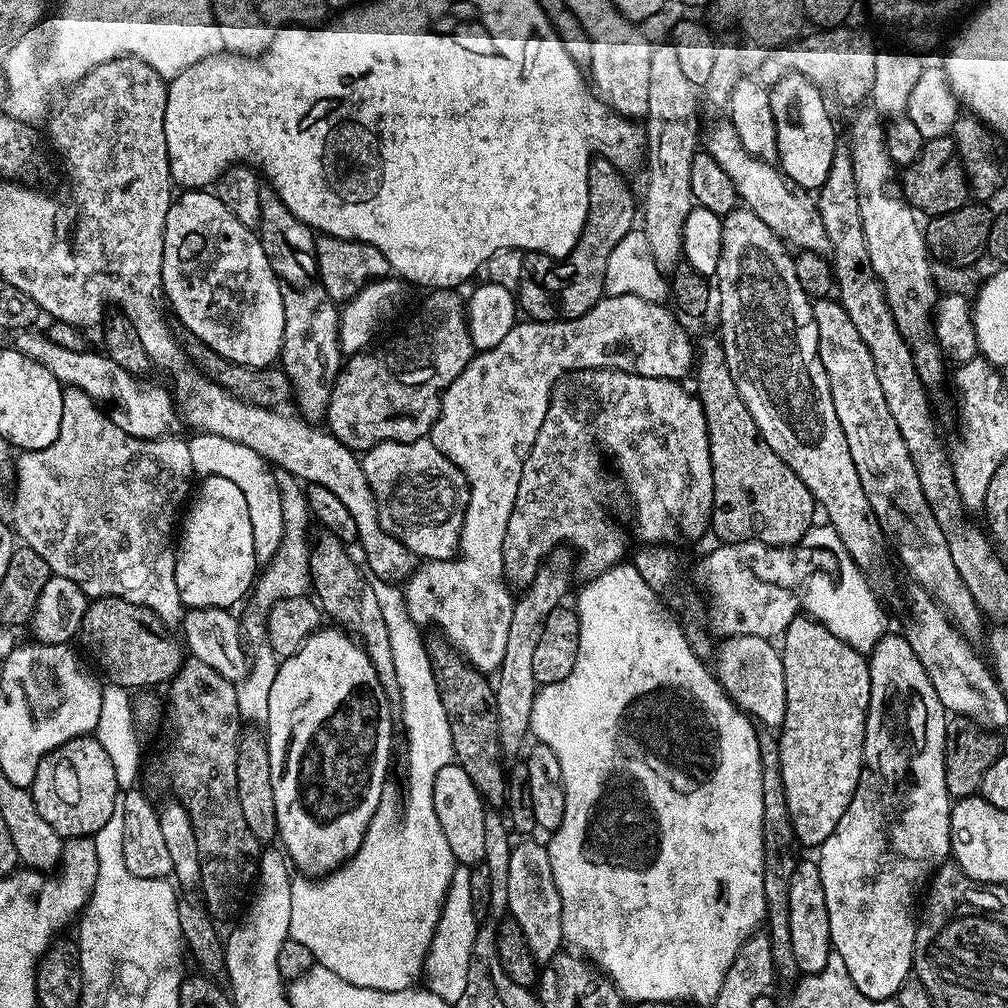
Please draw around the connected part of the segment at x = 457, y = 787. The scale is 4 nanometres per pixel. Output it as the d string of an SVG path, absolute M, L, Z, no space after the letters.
M450 763L438 770L438 778L434 778L432 787L432 811L438 814L438 822L442 834L446 834L446 842L454 854L457 865L476 866L483 861L485 855L485 800L470 782L470 774L462 770L458 763Z

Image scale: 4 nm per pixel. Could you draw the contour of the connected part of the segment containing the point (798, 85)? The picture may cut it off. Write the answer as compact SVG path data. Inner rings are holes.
M800 72L791 73L769 89L778 137L777 161L780 170L795 186L817 191L830 172L838 147L836 130L828 114L824 95L814 81Z

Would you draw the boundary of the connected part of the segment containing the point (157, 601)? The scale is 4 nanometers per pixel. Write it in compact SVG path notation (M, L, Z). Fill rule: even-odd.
M65 387L58 438L42 450L21 451L15 457L16 497L12 500L10 524L19 543L39 554L51 575L70 578L90 598L117 596L146 606L158 614L166 627L176 630L181 627L186 609L178 594L178 548L174 537L178 532L180 503L189 499L194 488L191 484L194 473L188 440L172 439L134 438L118 427L111 415L81 388Z

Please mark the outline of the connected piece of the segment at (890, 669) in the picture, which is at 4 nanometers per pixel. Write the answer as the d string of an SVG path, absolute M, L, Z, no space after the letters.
M886 634L878 642L878 646L874 646L867 661L870 670L870 706L864 731L864 767L860 770L860 781L856 787L856 794L852 797L846 814L842 814L834 834L830 834L830 838L826 838L826 842L821 844L818 849L818 863L822 874L822 890L826 890L826 910L830 918L830 938L833 949L840 955L842 962L846 962L846 970L850 970L850 978L854 978L854 986L858 990L862 990L862 994L866 994L866 998L891 1000L897 995L904 980L913 971L912 955L914 954L914 938L918 923L918 904L917 901L915 904L912 899L916 895L919 897L925 891L926 885L931 881L937 868L949 859L952 851L953 801L948 794L946 774L944 773L944 747L948 741L950 716L938 698L938 690L934 690L934 682L930 682L930 674L926 672L922 662L918 660L918 654L914 654L907 635Z

